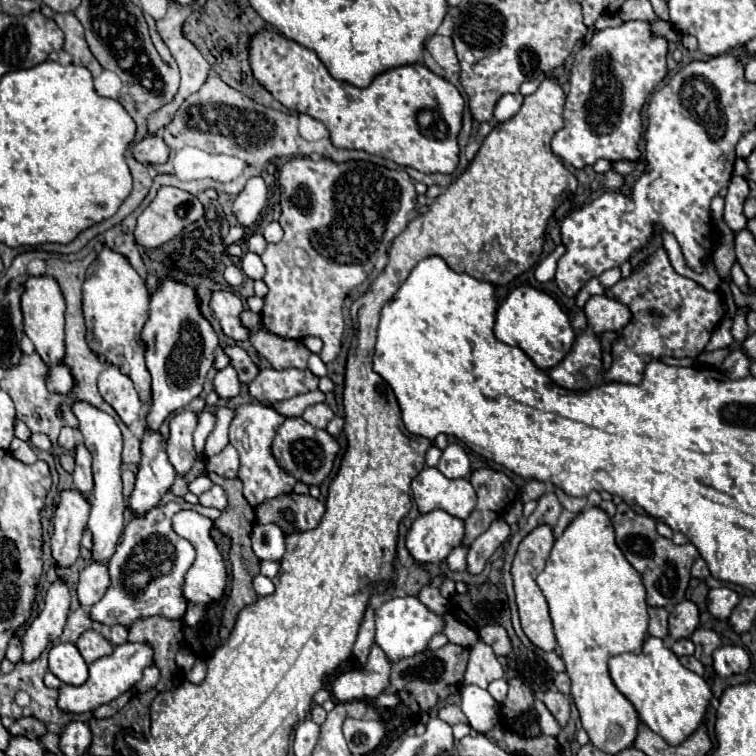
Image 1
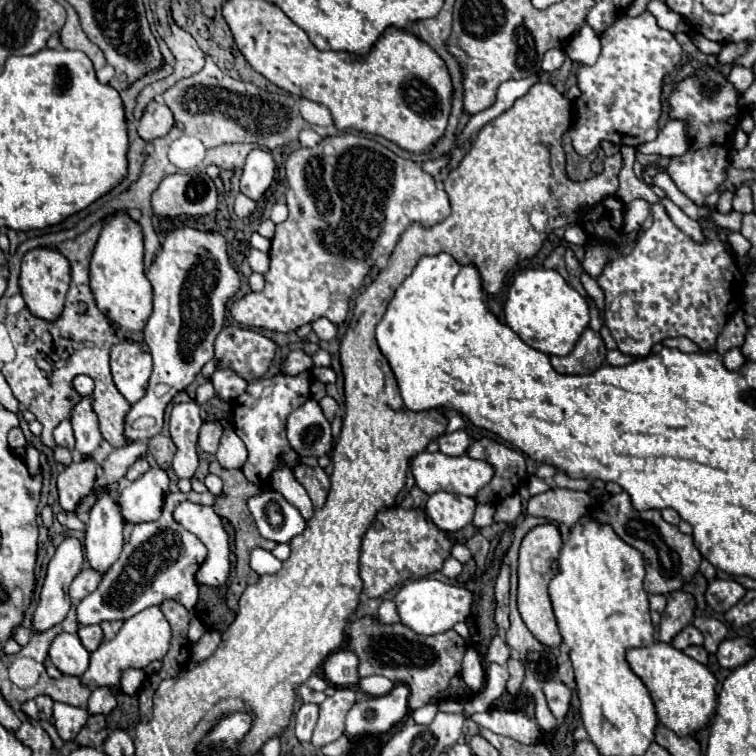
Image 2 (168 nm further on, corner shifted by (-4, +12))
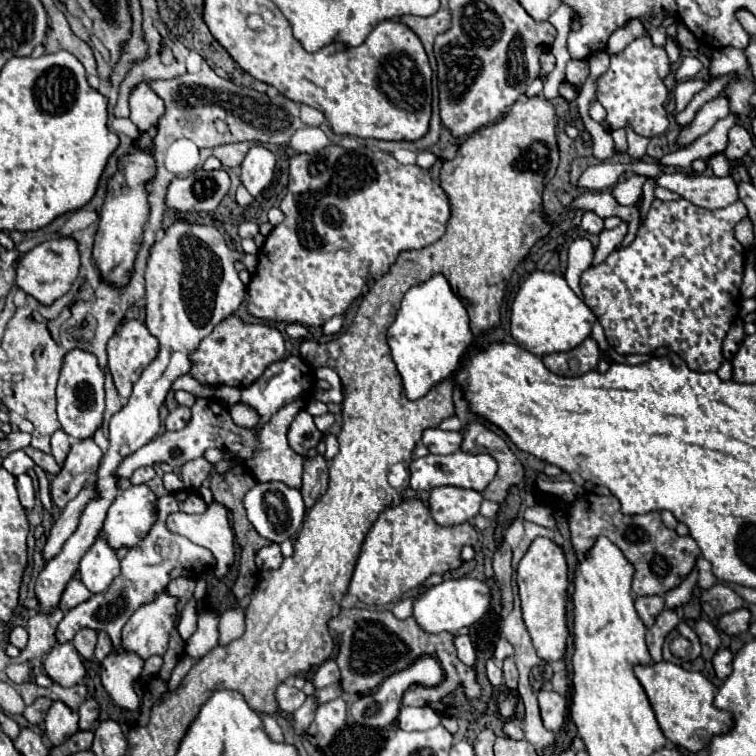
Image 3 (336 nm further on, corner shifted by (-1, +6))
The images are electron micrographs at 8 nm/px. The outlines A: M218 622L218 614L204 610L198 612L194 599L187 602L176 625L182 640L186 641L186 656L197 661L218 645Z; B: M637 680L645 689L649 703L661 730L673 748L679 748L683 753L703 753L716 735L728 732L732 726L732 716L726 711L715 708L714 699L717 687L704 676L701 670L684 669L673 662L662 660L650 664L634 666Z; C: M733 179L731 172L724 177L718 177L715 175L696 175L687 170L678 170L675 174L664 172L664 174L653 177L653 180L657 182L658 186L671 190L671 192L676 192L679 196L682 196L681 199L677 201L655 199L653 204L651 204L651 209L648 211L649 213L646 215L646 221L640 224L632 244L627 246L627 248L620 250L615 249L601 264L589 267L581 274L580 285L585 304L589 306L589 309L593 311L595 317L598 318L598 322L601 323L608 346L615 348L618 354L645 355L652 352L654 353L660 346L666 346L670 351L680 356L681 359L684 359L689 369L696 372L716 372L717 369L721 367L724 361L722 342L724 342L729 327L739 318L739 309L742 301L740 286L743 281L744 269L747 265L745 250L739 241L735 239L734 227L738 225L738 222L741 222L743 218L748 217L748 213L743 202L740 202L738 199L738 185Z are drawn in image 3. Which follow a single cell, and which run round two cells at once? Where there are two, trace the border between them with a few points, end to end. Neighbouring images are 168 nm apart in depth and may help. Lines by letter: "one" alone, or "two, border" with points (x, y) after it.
A: two, border (198, 612), (196, 628), (186, 641)
B: one
C: two, border (682, 197), (694, 204), (709, 209), (724, 207), (737, 199)

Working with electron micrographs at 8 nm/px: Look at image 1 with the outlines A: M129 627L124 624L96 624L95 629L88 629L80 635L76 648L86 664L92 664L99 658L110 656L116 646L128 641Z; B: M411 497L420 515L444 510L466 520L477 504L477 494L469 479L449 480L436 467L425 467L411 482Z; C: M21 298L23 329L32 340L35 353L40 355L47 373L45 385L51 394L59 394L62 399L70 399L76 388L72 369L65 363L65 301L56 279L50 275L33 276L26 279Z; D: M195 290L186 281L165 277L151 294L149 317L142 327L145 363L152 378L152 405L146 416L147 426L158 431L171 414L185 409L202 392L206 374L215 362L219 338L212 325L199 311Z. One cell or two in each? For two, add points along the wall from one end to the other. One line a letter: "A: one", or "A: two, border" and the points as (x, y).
A: two, border (96, 628), (105, 637), (114, 647)
B: one
C: one
D: one

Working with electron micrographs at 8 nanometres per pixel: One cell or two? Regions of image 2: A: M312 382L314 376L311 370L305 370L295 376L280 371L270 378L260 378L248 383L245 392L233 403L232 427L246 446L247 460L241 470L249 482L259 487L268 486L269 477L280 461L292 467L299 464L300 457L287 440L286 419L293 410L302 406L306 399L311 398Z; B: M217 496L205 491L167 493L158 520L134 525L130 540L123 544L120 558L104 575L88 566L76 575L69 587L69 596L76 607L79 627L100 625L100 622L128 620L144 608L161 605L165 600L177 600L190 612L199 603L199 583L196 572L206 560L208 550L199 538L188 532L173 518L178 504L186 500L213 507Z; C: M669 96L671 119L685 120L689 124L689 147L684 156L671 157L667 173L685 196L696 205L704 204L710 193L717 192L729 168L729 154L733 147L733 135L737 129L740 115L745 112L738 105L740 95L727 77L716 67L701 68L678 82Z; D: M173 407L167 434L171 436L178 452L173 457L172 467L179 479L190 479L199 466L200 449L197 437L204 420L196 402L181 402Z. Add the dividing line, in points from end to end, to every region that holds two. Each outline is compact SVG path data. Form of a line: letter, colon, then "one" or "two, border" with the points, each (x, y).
A: one
B: two, border (103, 575), (97, 586), (75, 604)
C: one
D: one

